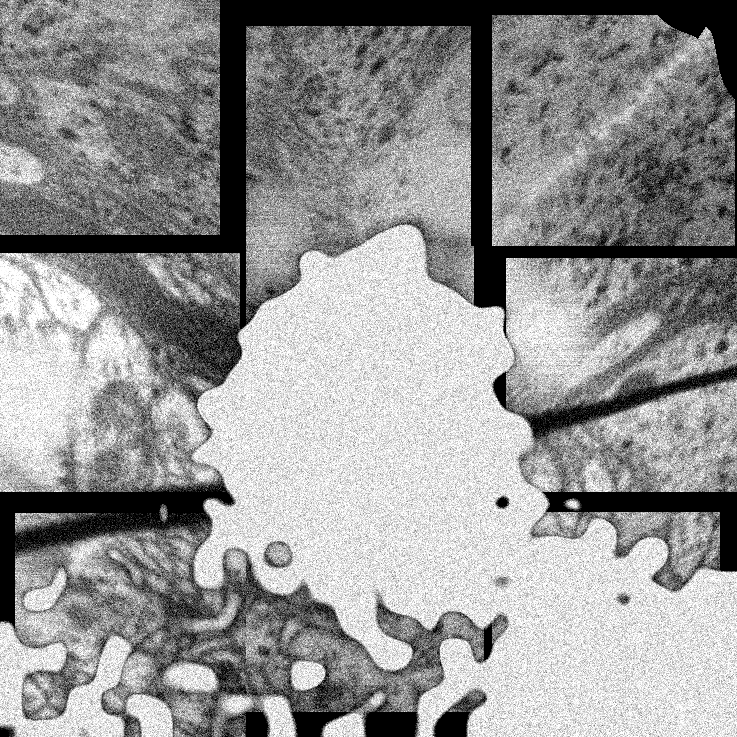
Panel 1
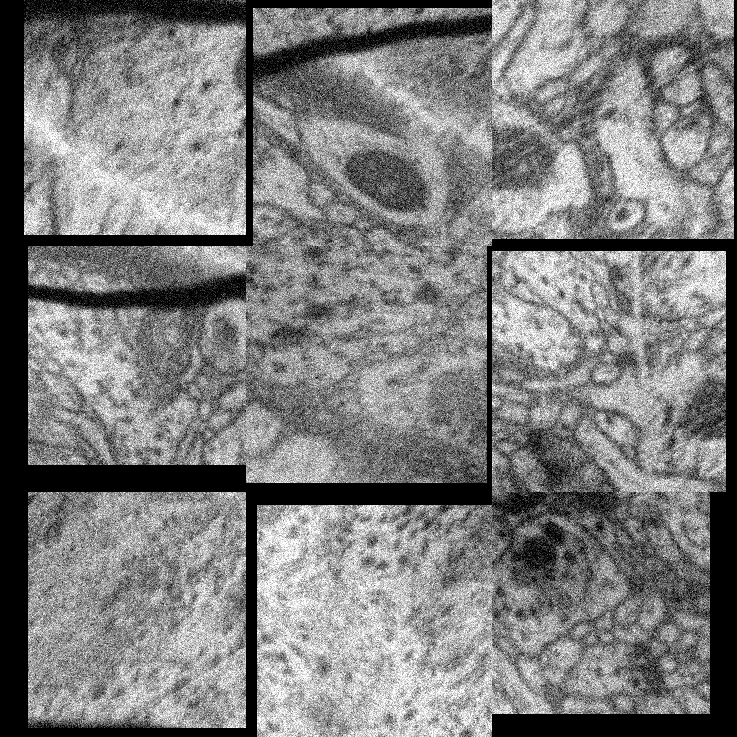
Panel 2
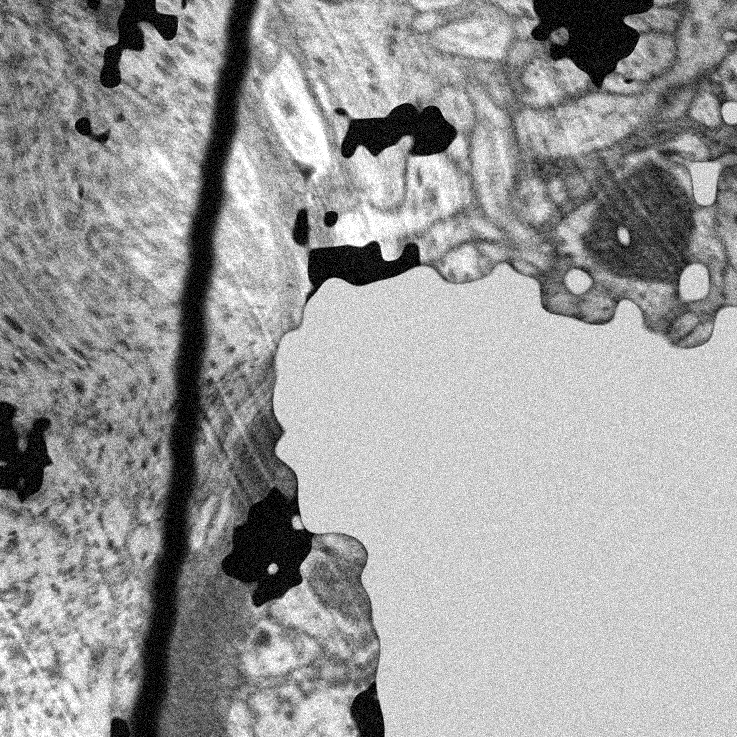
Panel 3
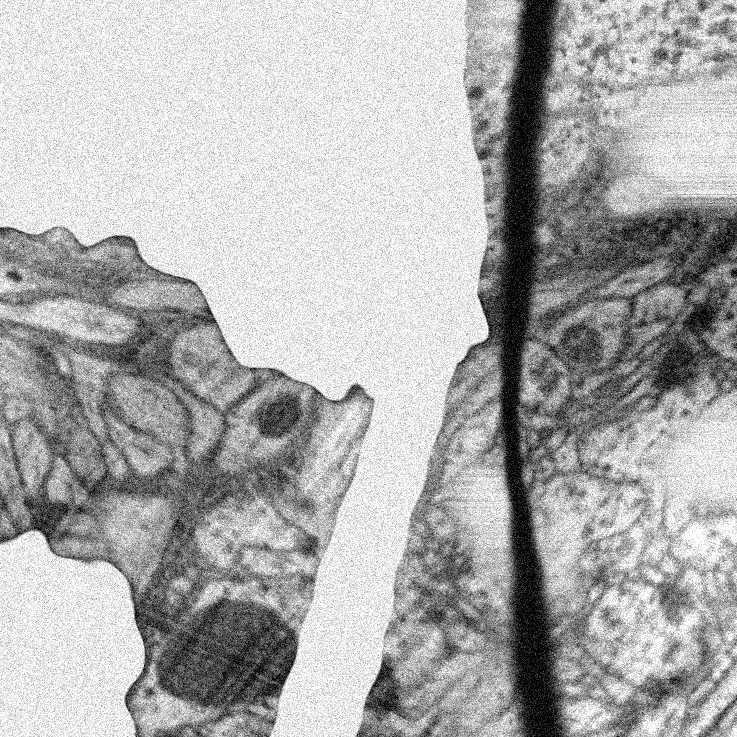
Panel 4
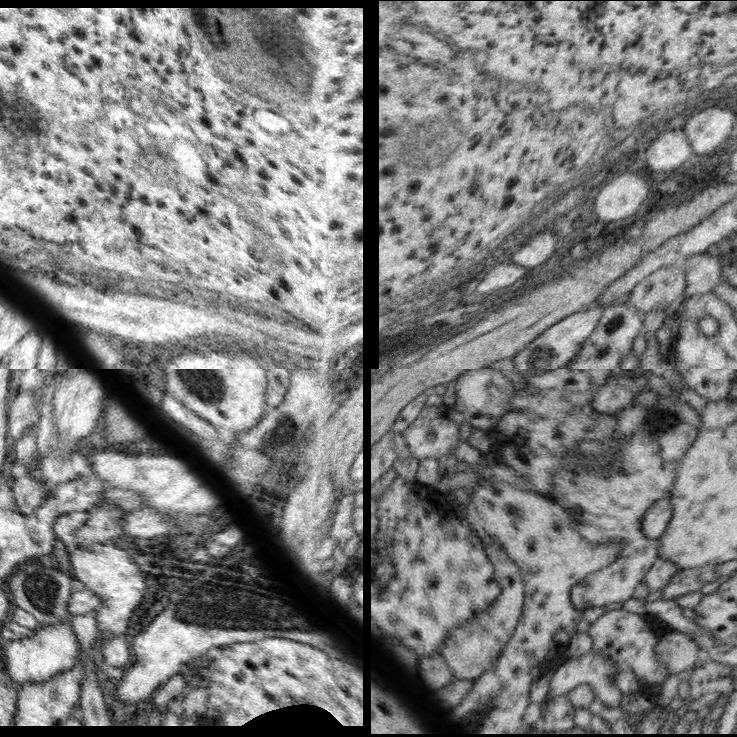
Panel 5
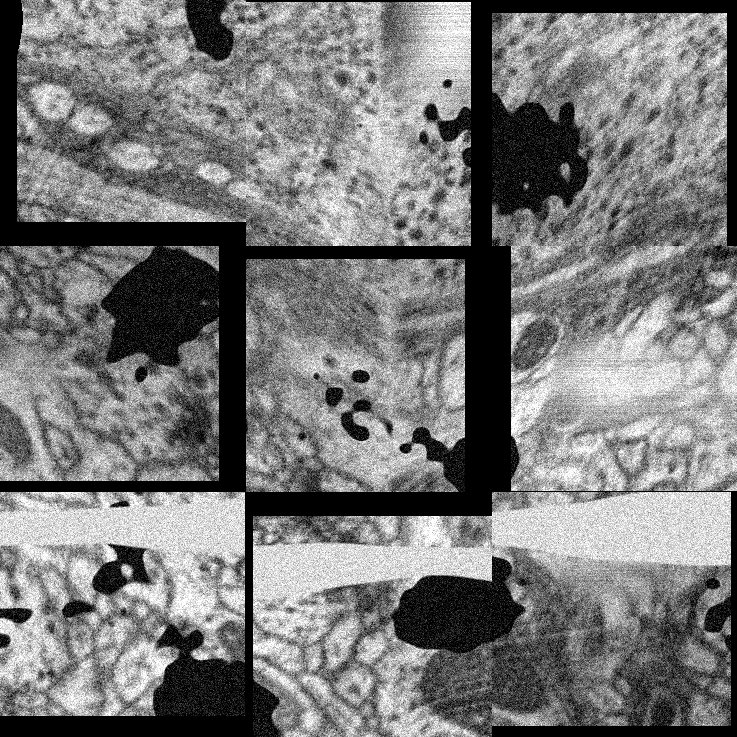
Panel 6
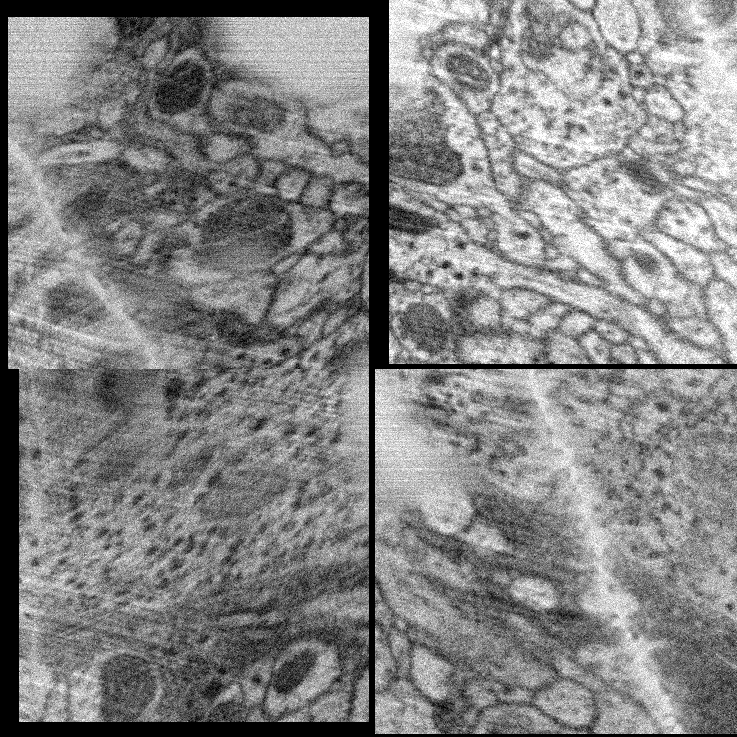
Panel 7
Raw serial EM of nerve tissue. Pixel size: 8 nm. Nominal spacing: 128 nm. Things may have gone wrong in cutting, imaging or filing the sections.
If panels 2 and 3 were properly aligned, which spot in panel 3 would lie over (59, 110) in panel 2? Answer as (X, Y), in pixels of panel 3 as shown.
(386, 211)

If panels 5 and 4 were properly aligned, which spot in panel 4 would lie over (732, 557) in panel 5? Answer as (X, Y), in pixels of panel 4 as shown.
(736, 518)

